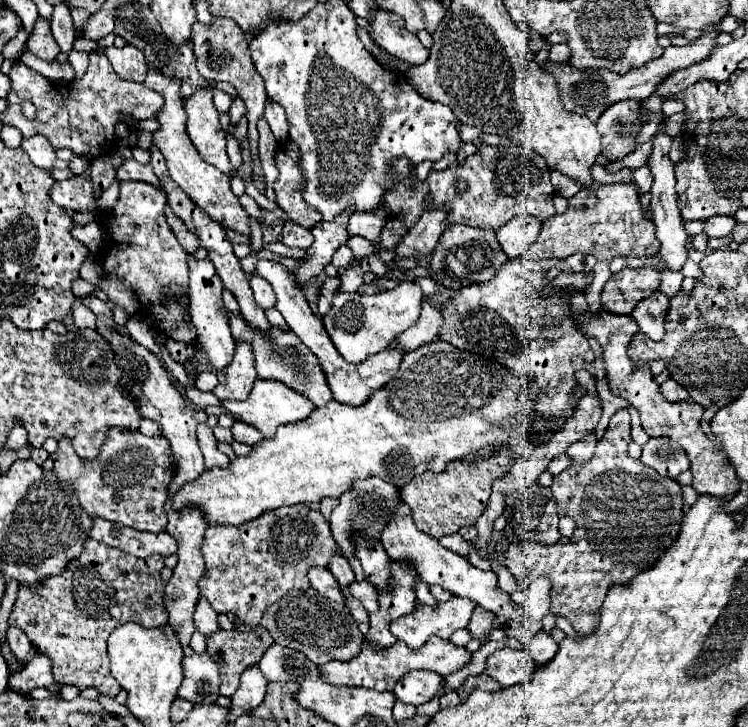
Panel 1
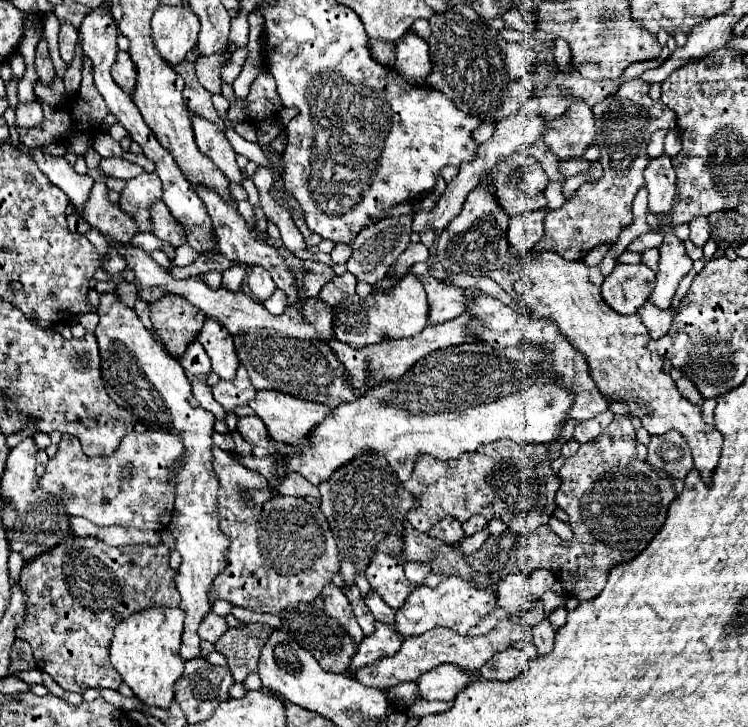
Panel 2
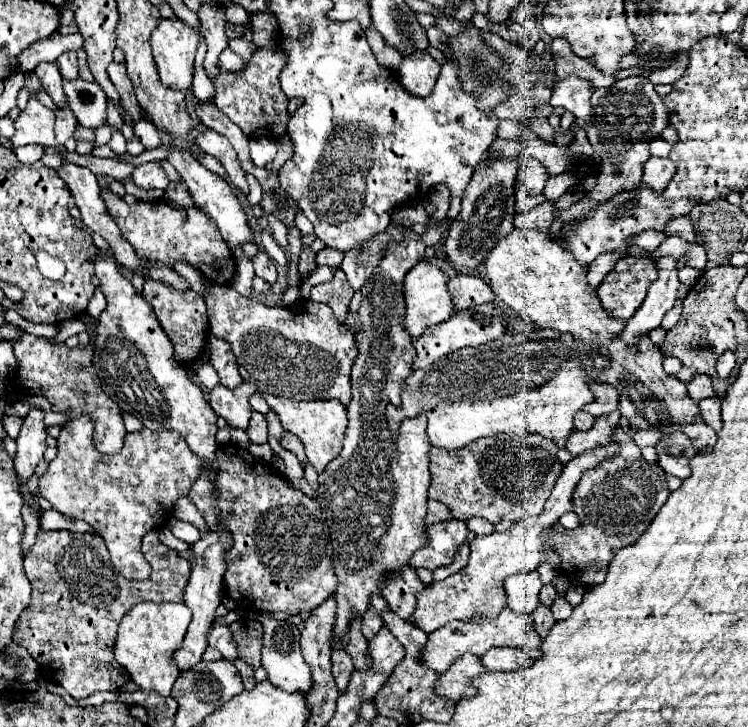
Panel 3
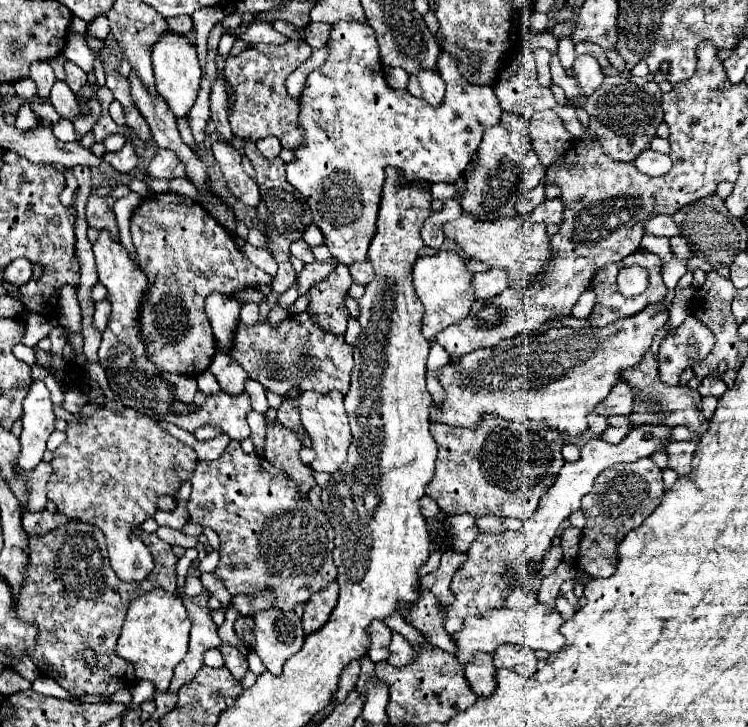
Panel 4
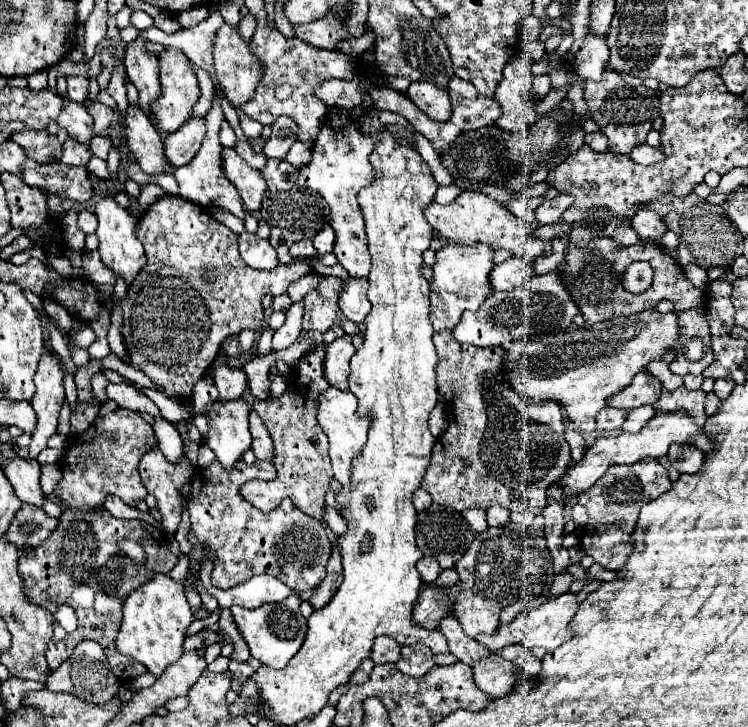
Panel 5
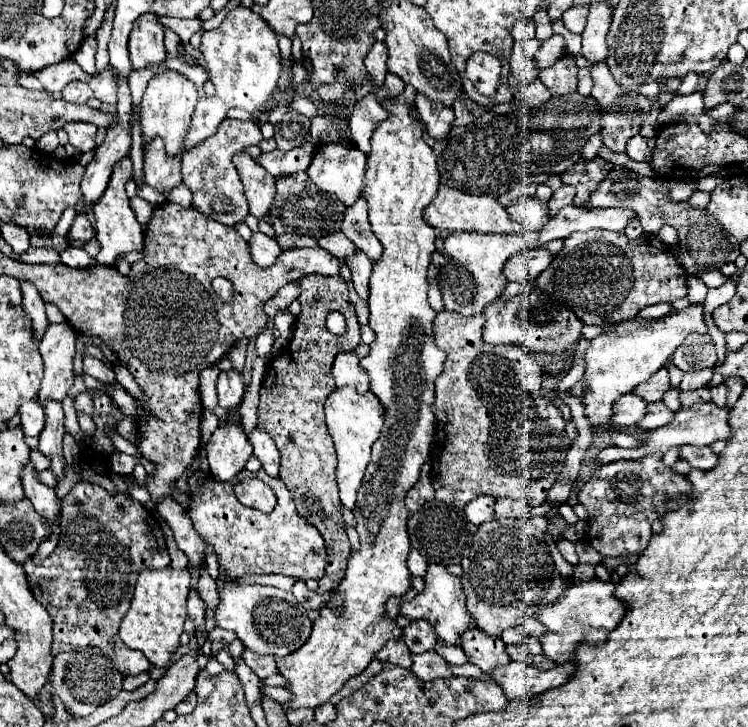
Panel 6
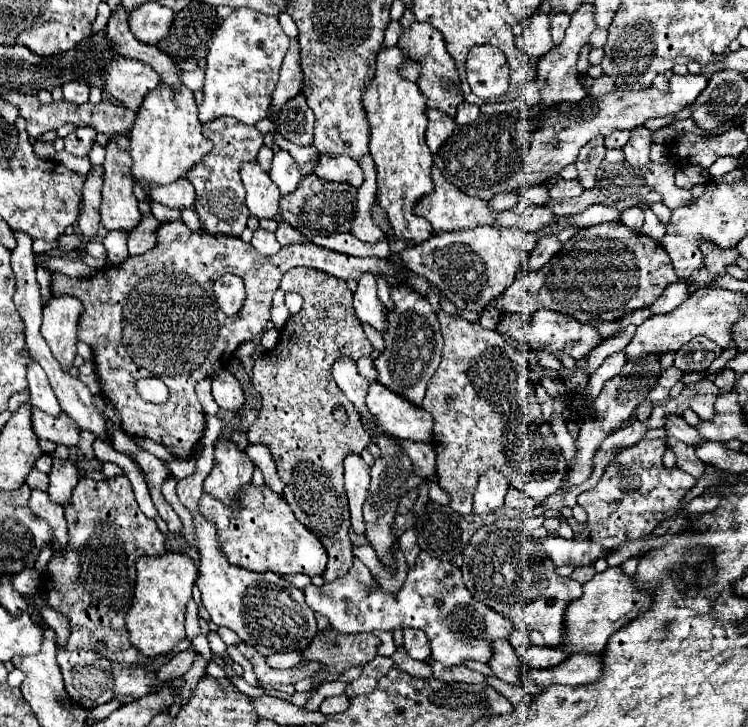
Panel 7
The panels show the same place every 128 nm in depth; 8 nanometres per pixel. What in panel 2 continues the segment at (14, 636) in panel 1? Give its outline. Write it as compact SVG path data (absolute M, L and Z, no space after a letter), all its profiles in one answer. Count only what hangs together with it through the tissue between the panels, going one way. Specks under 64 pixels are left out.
M20 638L14 640L14 646L12 646L12 650L10 650L10 656L12 656L12 672L36 668L36 662L34 662L30 644L24 642L24 640L20 640Z

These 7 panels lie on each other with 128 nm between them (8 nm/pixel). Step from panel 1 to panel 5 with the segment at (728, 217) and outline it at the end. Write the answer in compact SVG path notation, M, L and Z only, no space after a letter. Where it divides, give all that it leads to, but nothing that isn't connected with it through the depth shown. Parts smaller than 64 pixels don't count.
M638 210L638 214L630 220L630 226L638 232L638 236L642 240L654 240L656 244L660 242L660 238L668 232L668 226L662 224L664 220L652 212L652 210Z

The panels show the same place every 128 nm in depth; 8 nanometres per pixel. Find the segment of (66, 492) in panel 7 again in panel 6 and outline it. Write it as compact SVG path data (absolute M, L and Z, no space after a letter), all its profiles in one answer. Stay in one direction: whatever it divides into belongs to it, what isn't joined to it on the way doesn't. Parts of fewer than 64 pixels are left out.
M46 404L46 426L40 432L38 450L52 460L52 472L60 478L64 474L66 460L62 456L62 436L64 436L64 412L62 404Z

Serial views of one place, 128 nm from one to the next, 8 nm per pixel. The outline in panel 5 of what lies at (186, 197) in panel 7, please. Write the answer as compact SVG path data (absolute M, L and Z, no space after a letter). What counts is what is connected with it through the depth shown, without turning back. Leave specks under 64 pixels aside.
M138 106L126 110L126 140L136 156L140 170L146 174L162 174L170 166L164 160L164 146L160 134L154 130L150 118Z

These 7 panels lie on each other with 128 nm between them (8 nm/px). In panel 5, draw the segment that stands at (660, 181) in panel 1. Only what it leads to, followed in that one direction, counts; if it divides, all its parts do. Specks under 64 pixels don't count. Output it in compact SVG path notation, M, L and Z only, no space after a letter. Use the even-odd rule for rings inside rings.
M648 144L636 146L628 156L630 156L636 164L642 164L642 166L650 166L650 164L656 164L656 162L662 162L662 160L664 160L664 154L662 154L658 148L652 148L652 146L648 146ZM656 308L638 312L636 316L612 318L592 328L568 328L556 334L546 334L540 338L516 340L504 348L504 372L508 384L518 392L518 396L526 404L536 404L544 400L554 400L564 408L564 418L574 424L578 432L594 432L596 430L596 412L606 406L606 398L620 392L620 388L628 386L632 378L642 372L648 362L662 358L664 350L676 342L678 336L678 316L676 312L660 314Z

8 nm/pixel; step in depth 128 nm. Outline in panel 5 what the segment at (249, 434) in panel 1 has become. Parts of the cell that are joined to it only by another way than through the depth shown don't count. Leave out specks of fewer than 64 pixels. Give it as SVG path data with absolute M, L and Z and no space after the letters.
M252 410L250 412L250 434L252 434L252 450L256 458L260 460L272 460L272 438L268 436L268 430L264 428L264 422L260 416Z

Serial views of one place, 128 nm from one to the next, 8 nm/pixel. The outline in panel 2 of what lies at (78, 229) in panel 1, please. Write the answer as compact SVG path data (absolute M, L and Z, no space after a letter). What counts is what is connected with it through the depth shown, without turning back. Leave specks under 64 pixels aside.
M90 228L88 232L86 232L86 238L94 244L94 248L98 250L98 254L106 254L108 252L108 242L106 242L106 238L98 232L98 230L94 230L94 228Z

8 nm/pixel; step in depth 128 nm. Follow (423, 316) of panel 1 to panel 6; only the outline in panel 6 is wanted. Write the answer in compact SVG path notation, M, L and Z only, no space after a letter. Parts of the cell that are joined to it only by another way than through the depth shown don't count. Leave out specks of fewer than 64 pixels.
M540 248L534 250L526 250L522 254L512 256L512 260L508 260L504 264L504 276L508 282L516 282L516 284L530 284L532 280L536 280L552 262L552 254Z

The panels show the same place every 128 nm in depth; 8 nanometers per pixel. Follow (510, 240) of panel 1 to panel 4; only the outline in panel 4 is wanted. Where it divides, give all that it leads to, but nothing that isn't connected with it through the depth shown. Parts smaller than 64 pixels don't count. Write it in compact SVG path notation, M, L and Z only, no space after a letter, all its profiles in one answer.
M560 198L544 200L544 204L534 208L534 212L526 216L526 220L542 222L542 224L560 224L562 222L562 212L564 212L564 202Z

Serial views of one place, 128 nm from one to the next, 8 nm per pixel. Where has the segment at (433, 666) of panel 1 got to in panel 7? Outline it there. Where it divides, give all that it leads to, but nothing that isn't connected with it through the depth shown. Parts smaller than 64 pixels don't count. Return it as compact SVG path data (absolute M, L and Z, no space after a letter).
M620 566L608 568L596 574L590 582L582 584L582 596L572 600L564 612L564 638L556 650L566 654L578 652L594 652L600 654L608 642L608 638L618 632L622 626L632 622L640 612L646 612L652 604L652 592L638 590L634 580L622 572Z

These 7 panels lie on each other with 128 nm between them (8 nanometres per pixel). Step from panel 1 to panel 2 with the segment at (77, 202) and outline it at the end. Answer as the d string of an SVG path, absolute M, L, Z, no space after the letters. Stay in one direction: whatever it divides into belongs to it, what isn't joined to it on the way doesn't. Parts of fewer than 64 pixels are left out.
M100 180L94 182L80 216L90 224L90 228L100 230L104 236L112 236L116 242L130 244L138 232L136 222L126 212L122 212L118 204L108 202L108 188Z

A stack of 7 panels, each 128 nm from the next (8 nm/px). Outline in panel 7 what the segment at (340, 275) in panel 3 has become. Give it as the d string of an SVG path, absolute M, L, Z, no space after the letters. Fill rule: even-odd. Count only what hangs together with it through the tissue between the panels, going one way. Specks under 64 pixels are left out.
M292 268L282 278L282 290L298 292L304 304L302 312L280 330L278 344L254 364L252 384L262 396L262 410L248 430L248 440L252 444L264 442L272 450L294 516L322 540L328 552L328 568L322 578L324 584L330 584L344 576L354 560L348 538L350 512L342 486L342 458L348 452L362 452L370 442L354 404L332 380L332 364L340 358L368 356L372 346L354 314L352 292L344 280L310 268ZM338 406L346 410L346 424L332 418Z

